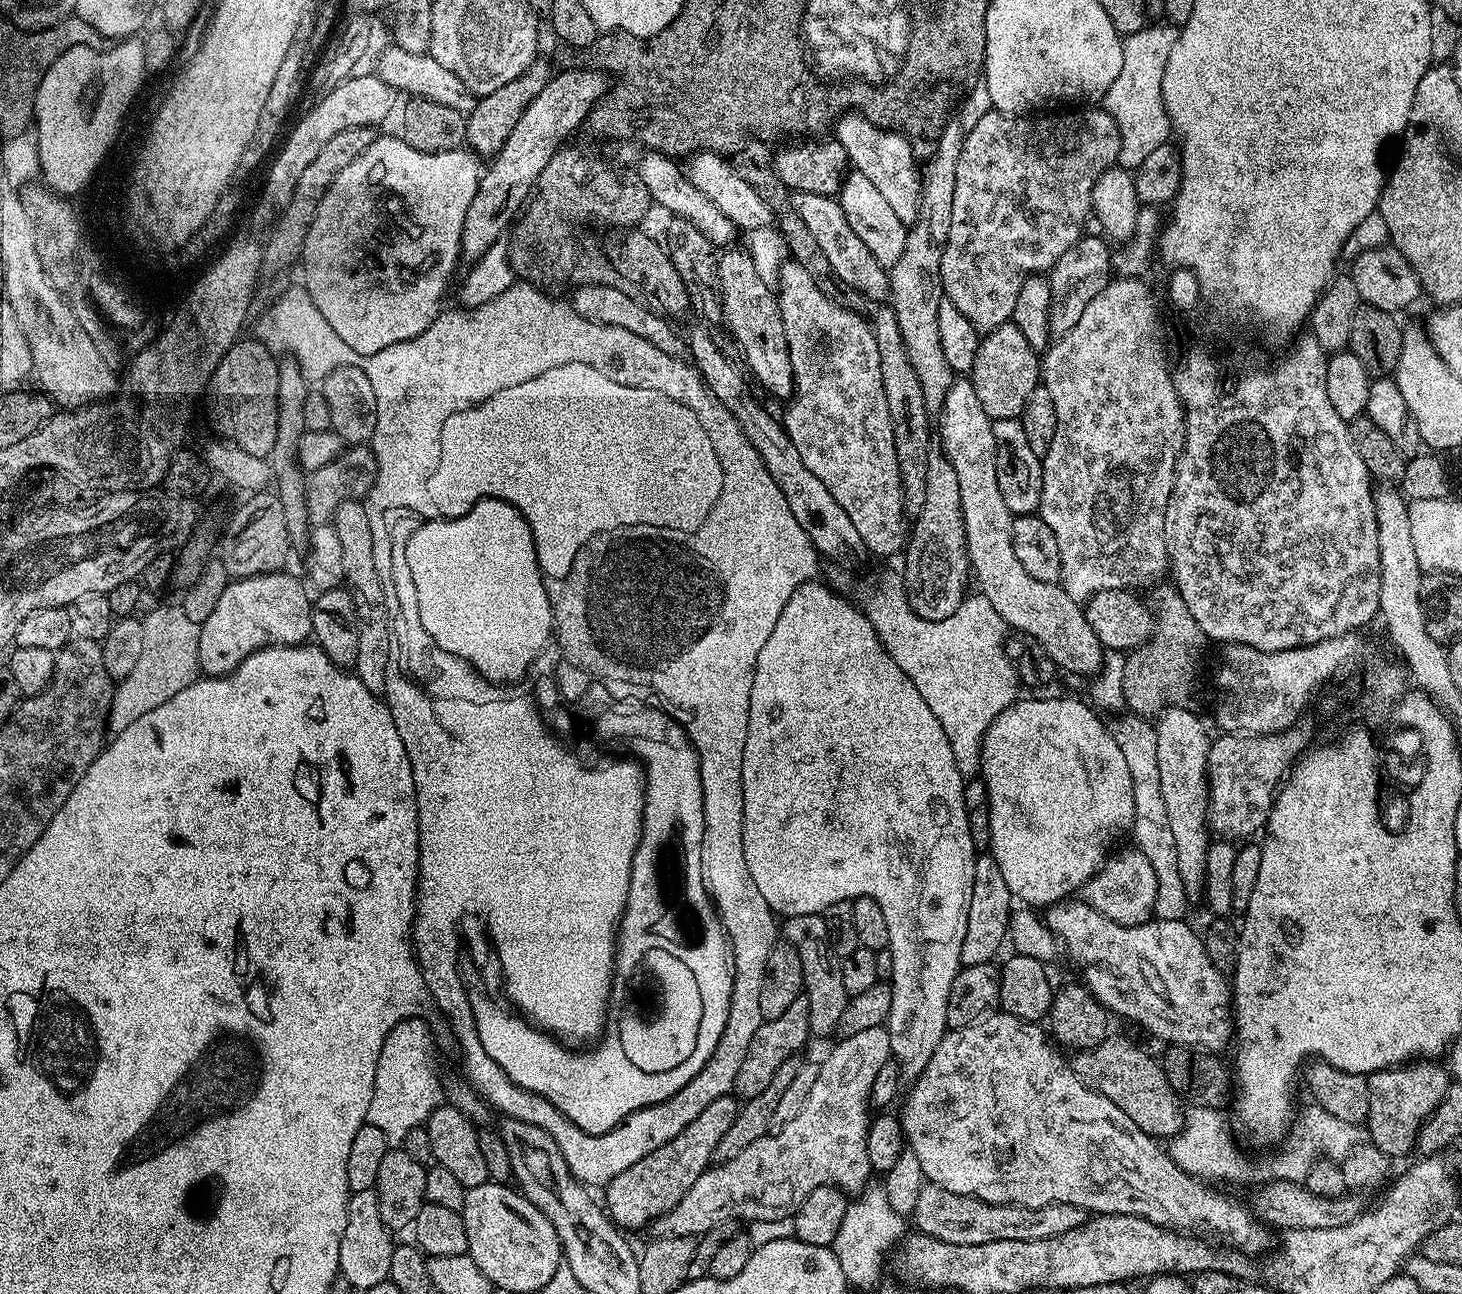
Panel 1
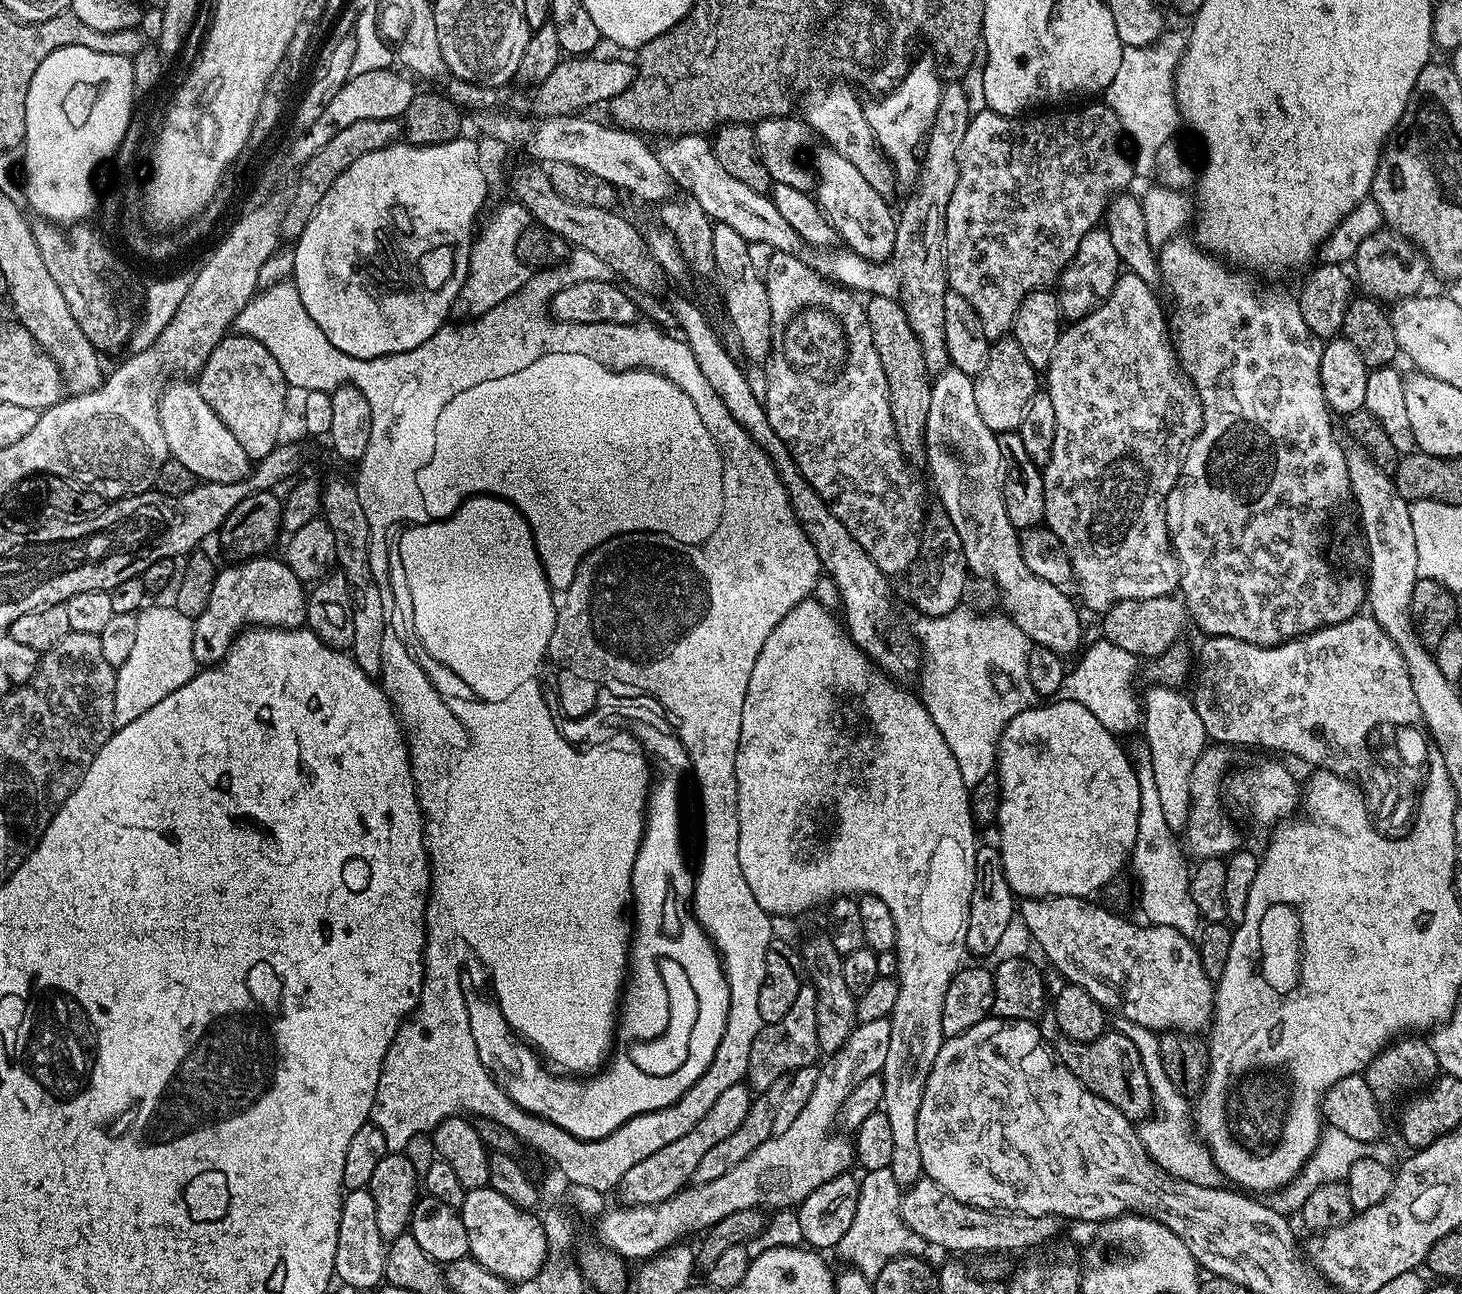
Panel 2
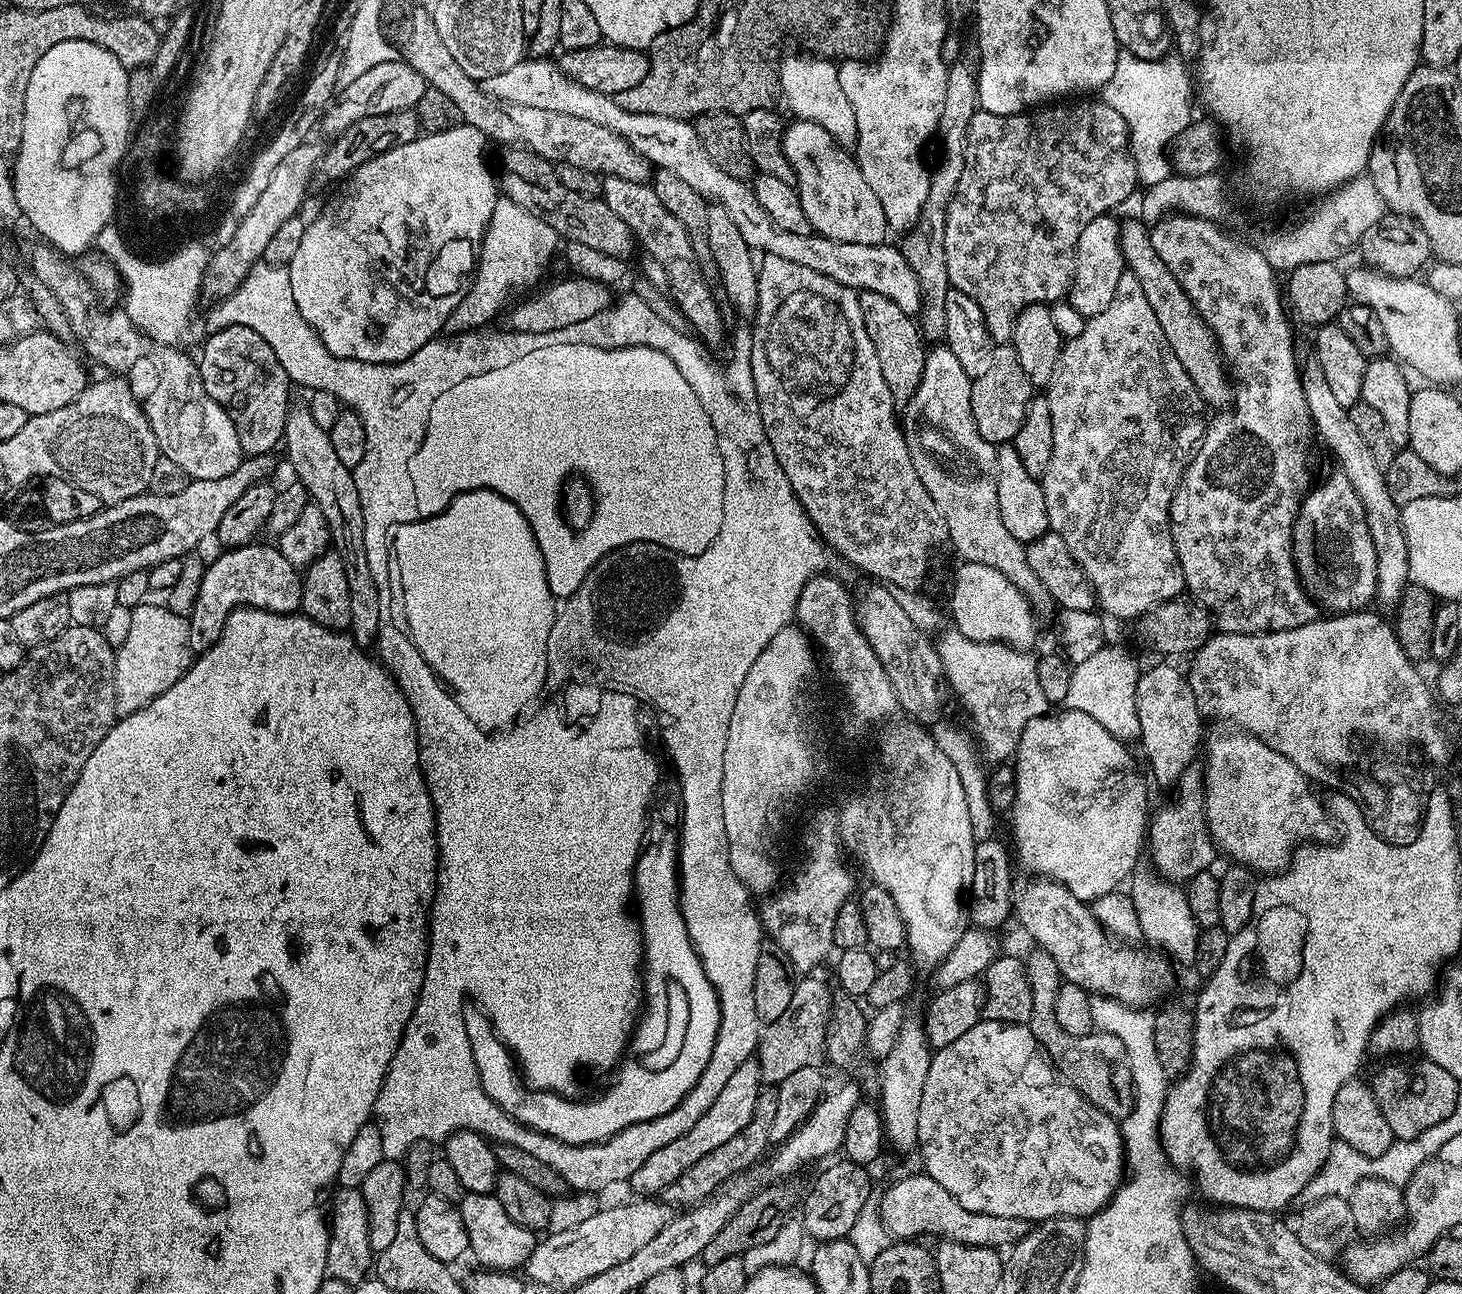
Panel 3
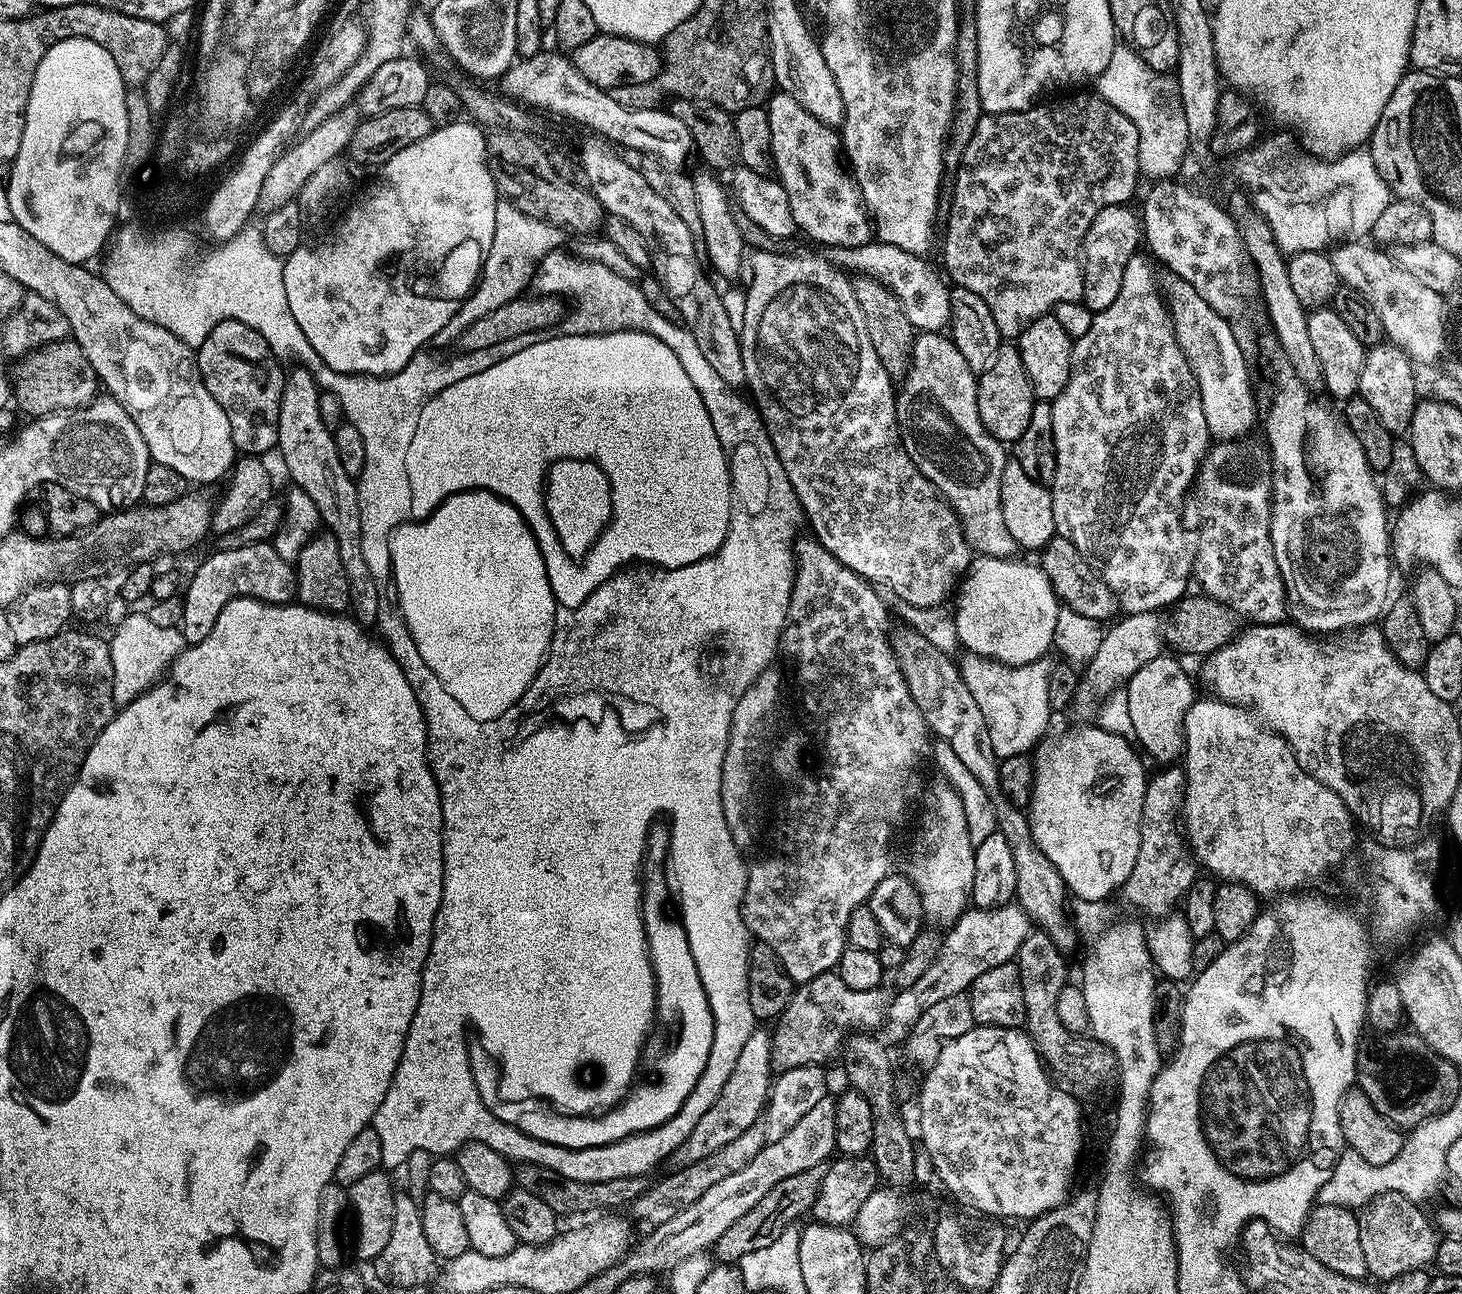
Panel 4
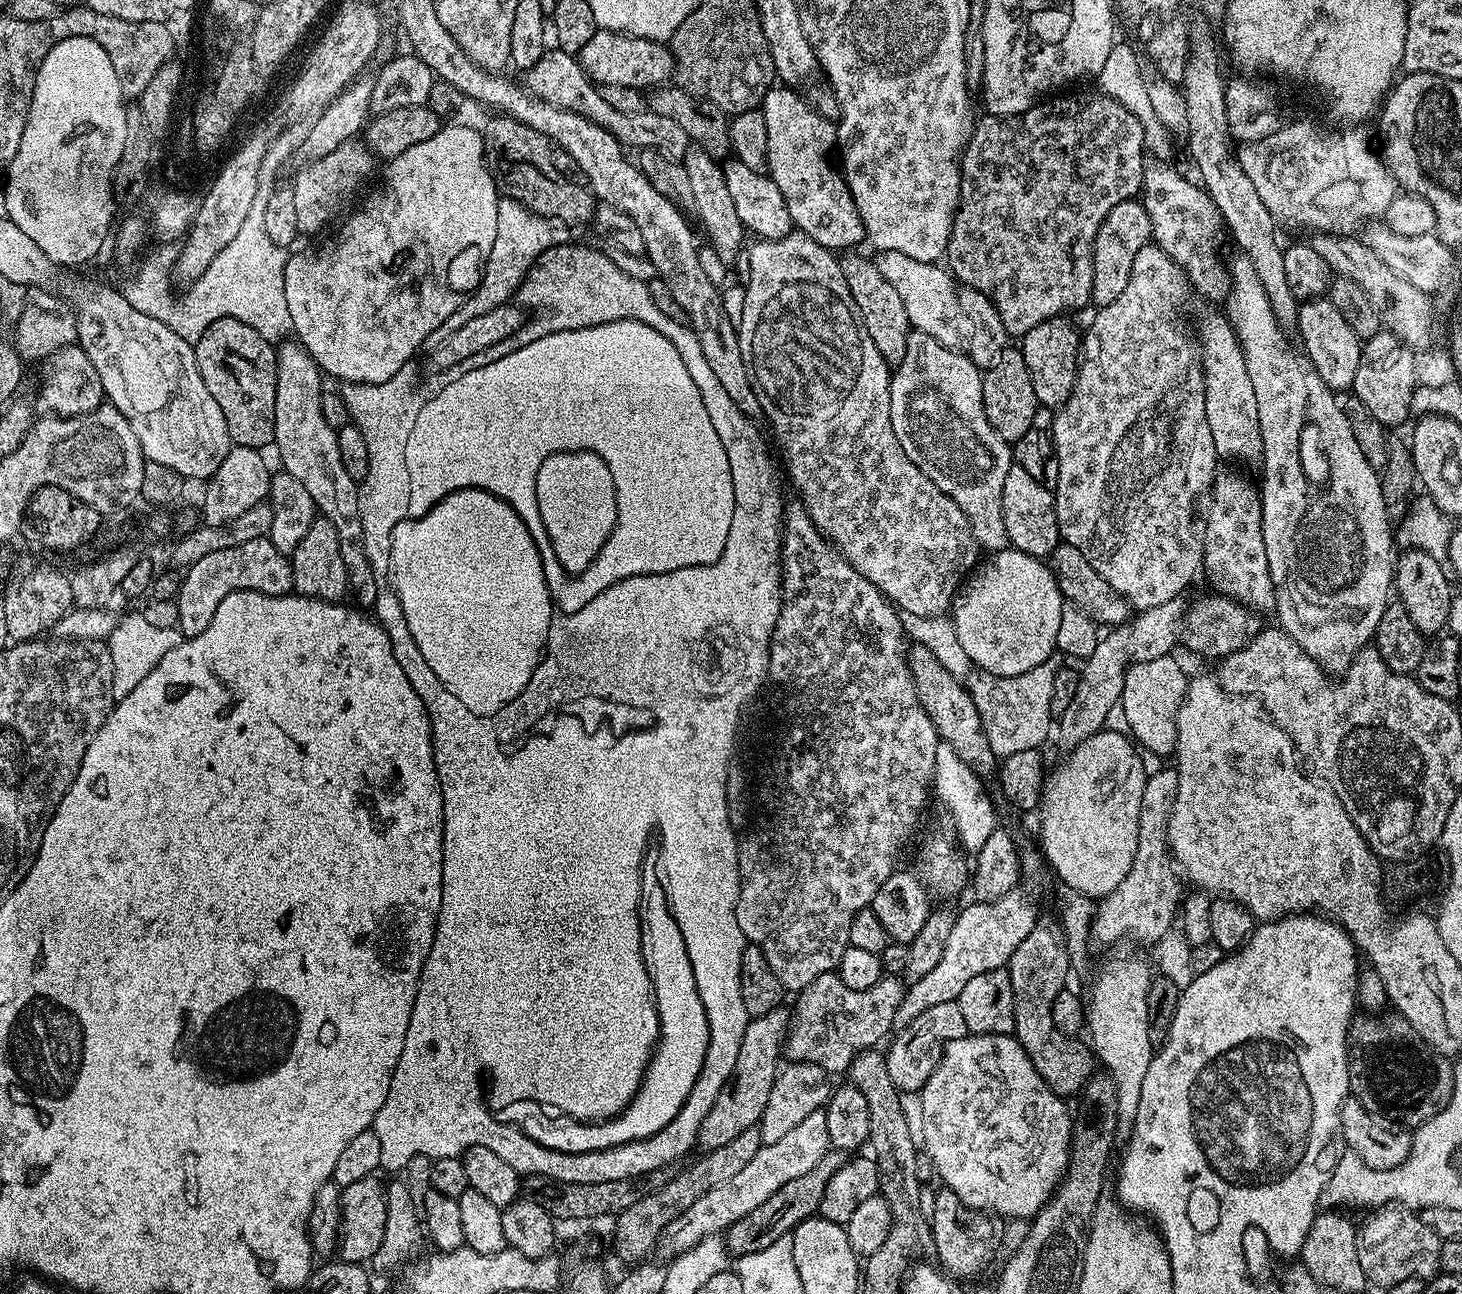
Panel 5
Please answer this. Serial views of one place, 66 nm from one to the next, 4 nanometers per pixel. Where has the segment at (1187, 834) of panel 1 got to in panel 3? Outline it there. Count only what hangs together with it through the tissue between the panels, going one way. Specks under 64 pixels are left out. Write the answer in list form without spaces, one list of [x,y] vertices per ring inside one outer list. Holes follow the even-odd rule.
[[[1160,662],[1153,668],[1144,668],[1137,682],[1137,712],[1141,736],[1139,747],[1144,747],[1148,768],[1162,787],[1171,789],[1187,768],[1193,767],[1201,747],[1200,723],[1202,717],[1194,702],[1194,694],[1183,671],[1171,668],[1171,663]]]

